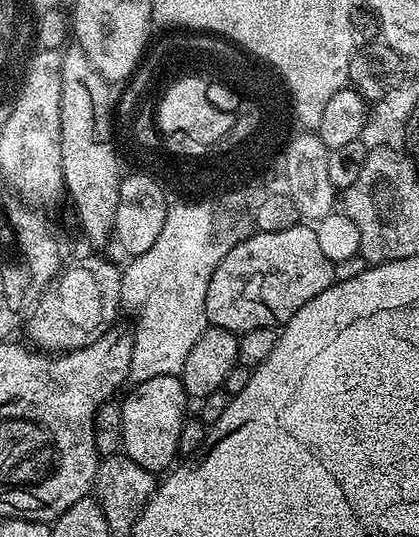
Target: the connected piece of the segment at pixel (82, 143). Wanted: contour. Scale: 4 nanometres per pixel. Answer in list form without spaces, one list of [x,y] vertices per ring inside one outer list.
[[[70,46],[70,54],[62,54],[62,102],[60,103],[60,145],[62,146],[62,174],[66,196],[76,207],[80,228],[96,248],[104,248],[113,239],[118,214],[118,190],[122,179],[117,141],[114,139],[113,85],[105,80],[78,46]]]

